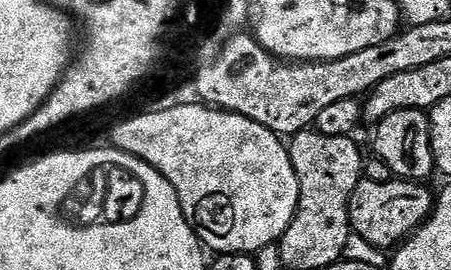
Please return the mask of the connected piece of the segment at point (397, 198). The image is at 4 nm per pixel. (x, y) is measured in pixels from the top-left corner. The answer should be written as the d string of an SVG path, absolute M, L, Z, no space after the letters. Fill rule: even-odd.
M364 178L354 188L348 205L348 224L353 235L356 234L368 246L377 246L380 250L391 251L406 238L412 237L416 229L428 219L434 205L434 194L427 190L427 185L407 180L393 180L390 182L375 182Z

